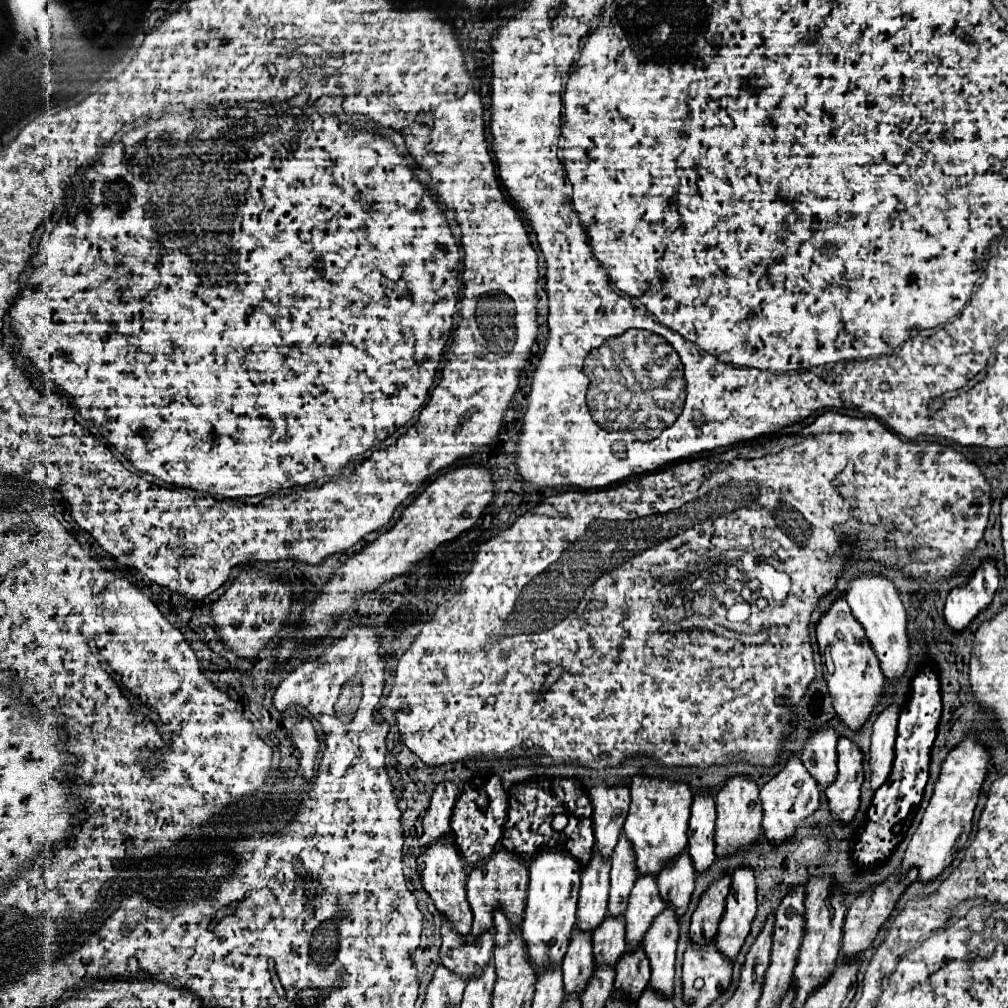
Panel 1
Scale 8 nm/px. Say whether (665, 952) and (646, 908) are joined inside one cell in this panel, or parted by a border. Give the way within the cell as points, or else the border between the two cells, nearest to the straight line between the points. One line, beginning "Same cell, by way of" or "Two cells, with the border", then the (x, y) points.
Two cells, with the border (642, 944), (642, 941), (644, 940), (644, 935), (646, 934), (646, 931), (650, 928), (652, 921), (664, 910), (665, 902)

